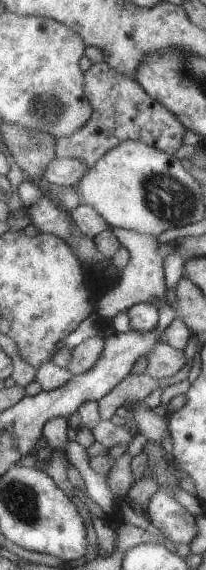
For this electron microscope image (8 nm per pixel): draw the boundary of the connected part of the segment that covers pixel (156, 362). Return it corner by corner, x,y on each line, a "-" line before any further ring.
165,341
157,343
151,354
146,357
149,360
149,364
145,372
153,378
157,378
157,380
173,376
187,363
185,351
175,349

